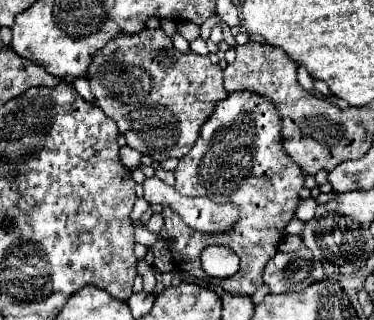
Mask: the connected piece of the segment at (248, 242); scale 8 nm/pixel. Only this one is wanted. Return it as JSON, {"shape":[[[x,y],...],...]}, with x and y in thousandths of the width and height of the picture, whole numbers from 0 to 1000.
{"shape":[[[636,284],[636,291],[615,291],[599,316],[588,316],[578,328],[572,359],[561,359],[556,378],[540,391],[535,428],[529,428],[524,453],[513,459],[513,472],[476,503],[476,522],[465,534],[471,541],[465,584],[481,609],[535,609],[535,616],[556,616],[583,634],[604,634],[604,628],[631,634],[642,647],[642,691],[610,728],[540,734],[535,722],[508,716],[465,659],[439,647],[449,772],[460,784],[465,828],[535,828],[535,791],[556,766],[599,766],[599,772],[620,772],[620,784],[636,791],[642,841],[631,859],[620,859],[610,872],[578,872],[578,884],[599,909],[636,916],[636,922],[674,922],[701,891],[701,847],[706,847],[717,809],[727,809],[727,797],[743,791],[743,759],[759,741],[759,709],[786,678],[791,641],[802,628],[797,603],[813,584],[813,553],[818,553],[818,541],[759,472],[749,403],[754,403],[749,359],[743,359],[733,322],[717,316],[711,303],[679,297],[668,284]]]}

